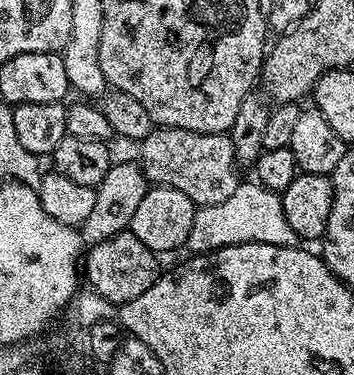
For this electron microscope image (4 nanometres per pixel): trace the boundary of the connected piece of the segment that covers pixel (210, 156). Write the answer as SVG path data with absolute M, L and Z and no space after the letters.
M172 126L155 128L143 139L138 150L137 161L148 183L177 189L189 196L196 207L221 204L221 200L229 200L239 187L241 178L235 175L237 163L233 144L226 133L198 134Z

